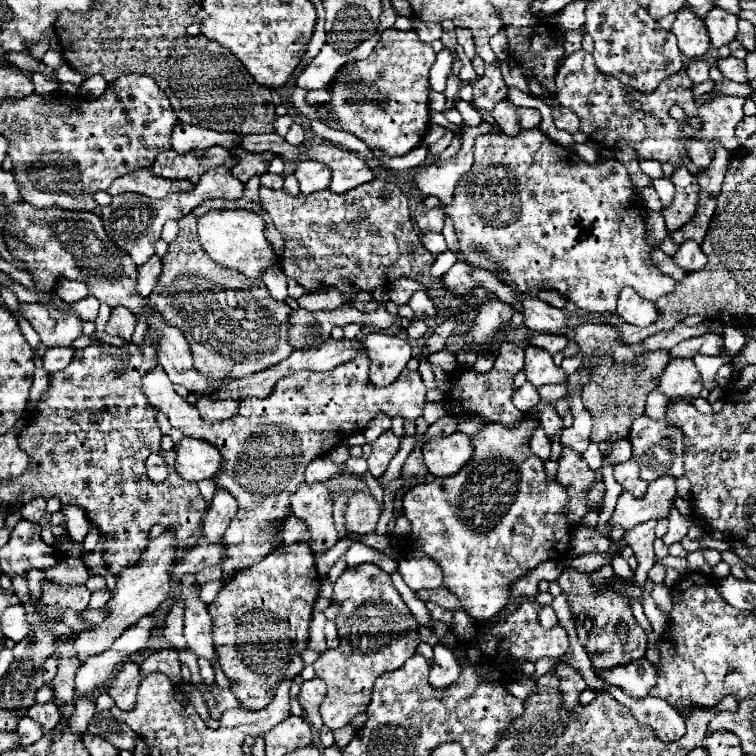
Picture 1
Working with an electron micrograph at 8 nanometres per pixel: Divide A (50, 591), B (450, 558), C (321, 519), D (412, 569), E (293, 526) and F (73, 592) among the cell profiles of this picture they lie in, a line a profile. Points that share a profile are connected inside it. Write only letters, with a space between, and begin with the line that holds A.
A F
B
C
D
E

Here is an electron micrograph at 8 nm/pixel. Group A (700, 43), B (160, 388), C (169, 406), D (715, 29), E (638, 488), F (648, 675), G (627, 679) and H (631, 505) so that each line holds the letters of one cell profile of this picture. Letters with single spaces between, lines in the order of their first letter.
A
B C
D
E
F G
H

